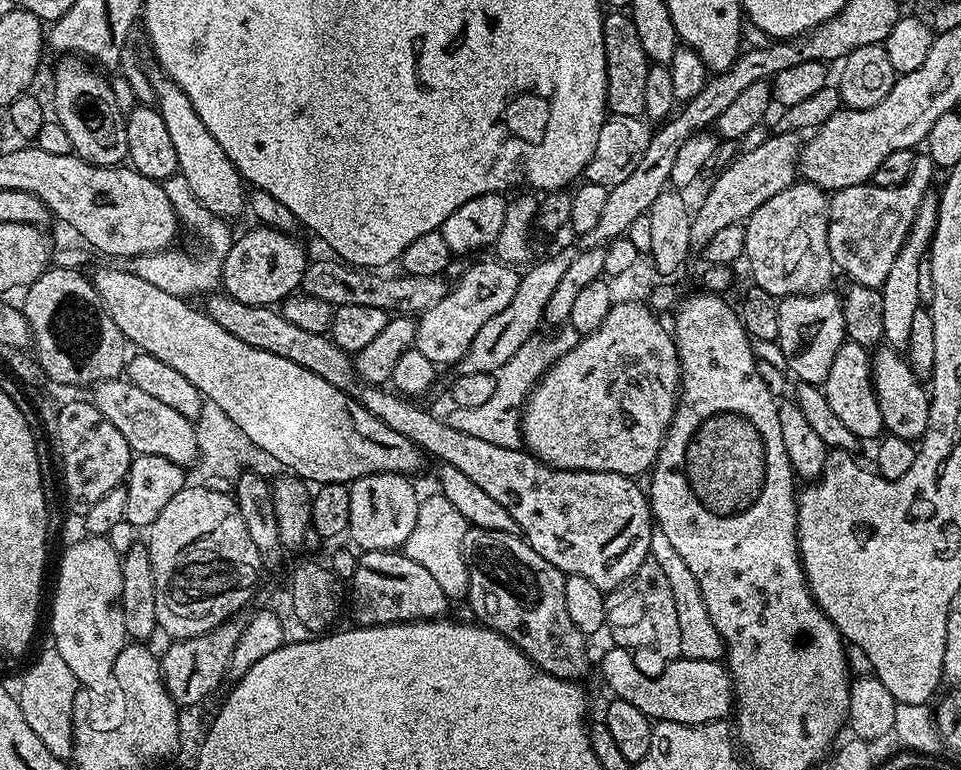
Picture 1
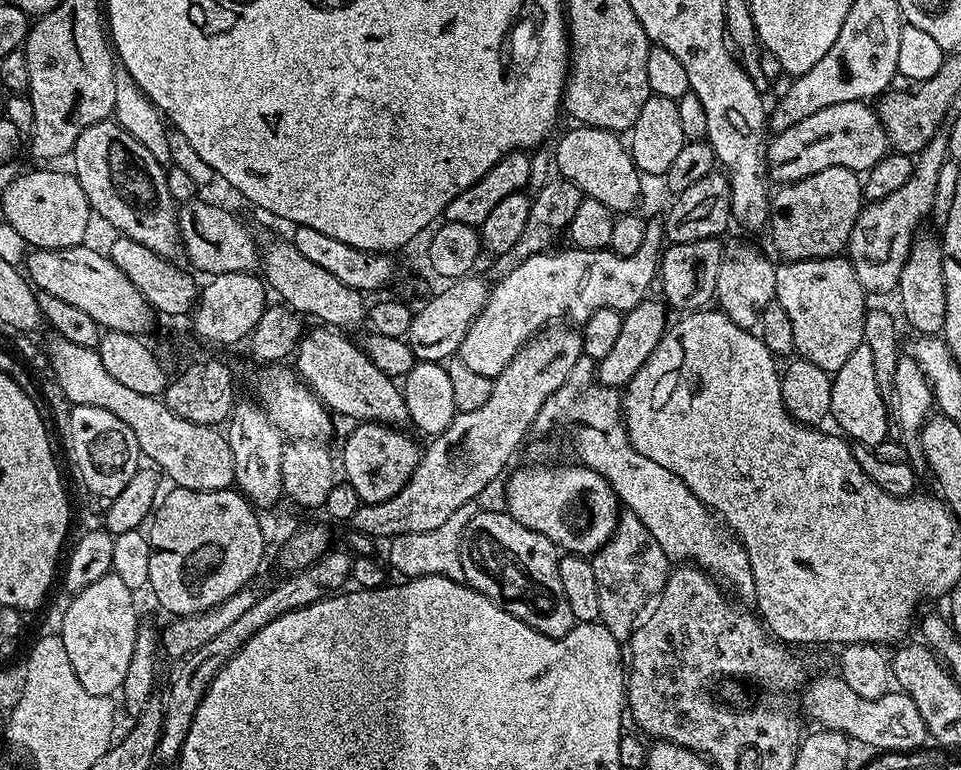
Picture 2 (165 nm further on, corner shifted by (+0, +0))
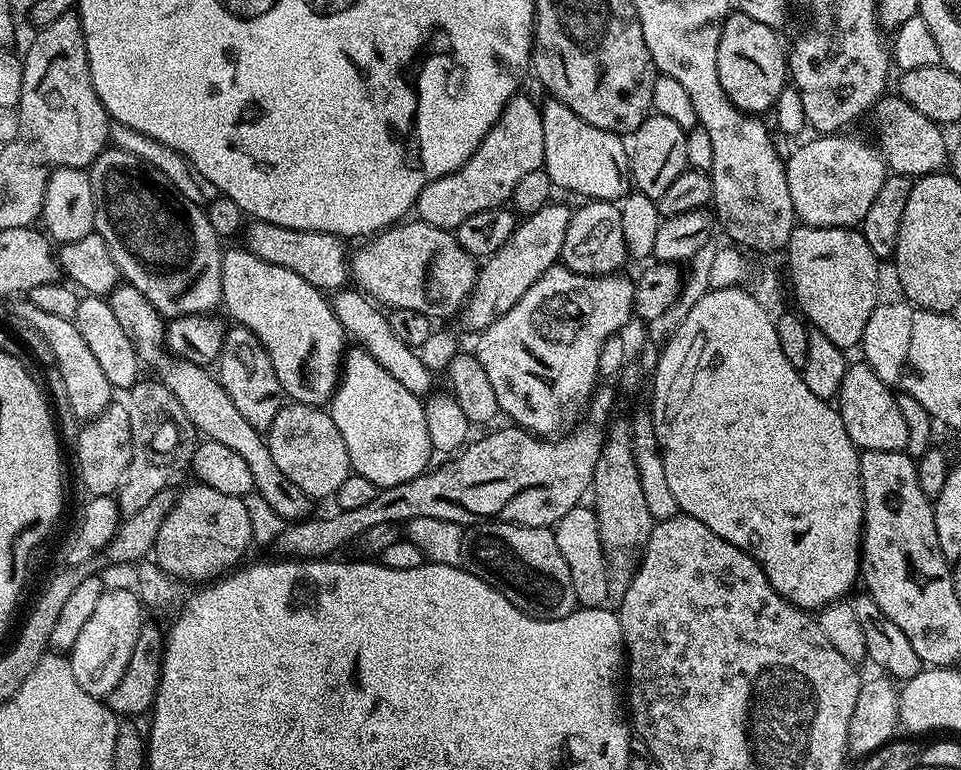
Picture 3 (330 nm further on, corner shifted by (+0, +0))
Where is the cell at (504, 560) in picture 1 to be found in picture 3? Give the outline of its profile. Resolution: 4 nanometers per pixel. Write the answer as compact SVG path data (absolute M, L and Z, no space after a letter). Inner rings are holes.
M476 522L465 531L462 538L460 564L470 574L482 578L502 598L514 602L518 610L538 620L566 618L578 605L574 594L574 582L566 567L566 558L558 550L556 534L552 528L531 528L521 524Z

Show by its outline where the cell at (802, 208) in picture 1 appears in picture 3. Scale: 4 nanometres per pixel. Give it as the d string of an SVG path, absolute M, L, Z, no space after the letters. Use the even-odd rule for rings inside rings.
M820 134L816 140L800 144L789 156L786 156L786 186L790 186L790 202L794 202L796 218L800 224L809 224L815 228L855 229L866 218L866 210L874 203L878 190L886 175L884 158L879 147L867 144L856 136L848 134Z

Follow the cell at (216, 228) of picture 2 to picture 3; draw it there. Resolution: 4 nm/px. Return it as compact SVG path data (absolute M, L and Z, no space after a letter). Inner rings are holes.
M265 220L249 223L246 247L262 262L274 262L274 266L286 266L310 282L310 286L321 290L340 290L350 280L350 252L344 249L345 241L329 232L311 232L310 230L290 230L286 226L274 226Z

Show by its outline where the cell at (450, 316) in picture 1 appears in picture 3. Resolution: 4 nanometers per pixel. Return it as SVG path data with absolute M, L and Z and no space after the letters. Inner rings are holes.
M557 266L546 270L546 274L542 274L542 278L538 278L538 282L534 282L534 286L530 286L530 290L526 290L526 294L522 294L522 298L518 298L518 302L510 310L506 310L506 314L502 314L499 318L494 321L488 328L483 329L479 333L480 345L474 348L475 355L480 357L482 367L485 368L487 376L490 378L490 382L494 385L494 394L498 394L498 406L500 407L501 413L506 417L509 416L511 423L517 428L525 428L527 432L532 433L534 436L541 438L559 438L565 434L571 433L574 425L585 415L586 405L598 384L598 354L602 352L602 342L606 342L606 338L617 335L621 331L620 327L627 322L628 319L633 319L634 309L632 303L634 302L634 290L636 289L635 283L631 279L627 280L624 274L613 274L611 276L580 276L574 270L563 266Z

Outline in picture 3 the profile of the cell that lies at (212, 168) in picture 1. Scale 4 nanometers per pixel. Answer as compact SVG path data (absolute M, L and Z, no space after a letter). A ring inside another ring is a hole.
M348 286L337 291L331 297L330 303L345 333L351 339L353 336L356 339L353 341L365 352L369 352L382 366L382 370L387 370L393 378L398 378L398 382L402 382L402 386L406 386L406 390L410 390L418 397L427 397L433 391L434 374L430 370L426 370L426 366L422 366L419 351L406 346L406 342L402 342L402 338L398 338L394 334L394 330L390 330L387 315L369 297L355 287Z

